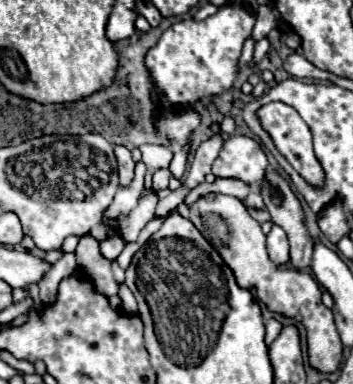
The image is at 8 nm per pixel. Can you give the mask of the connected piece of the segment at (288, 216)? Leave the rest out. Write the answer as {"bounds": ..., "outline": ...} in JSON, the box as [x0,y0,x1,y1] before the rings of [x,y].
{"bounds":[262,171,312,271],"outline":[[[268,171],[266,173],[266,183],[262,185],[262,199],[272,215],[272,221],[276,225],[280,225],[286,233],[288,233],[288,241],[290,241],[290,265],[298,271],[306,271],[310,267],[310,261],[312,261],[312,235],[308,233],[308,227],[304,223],[304,213],[302,213],[302,205],[300,201],[296,199],[296,195],[292,193],[290,185],[280,177],[276,175],[274,171]]]}

